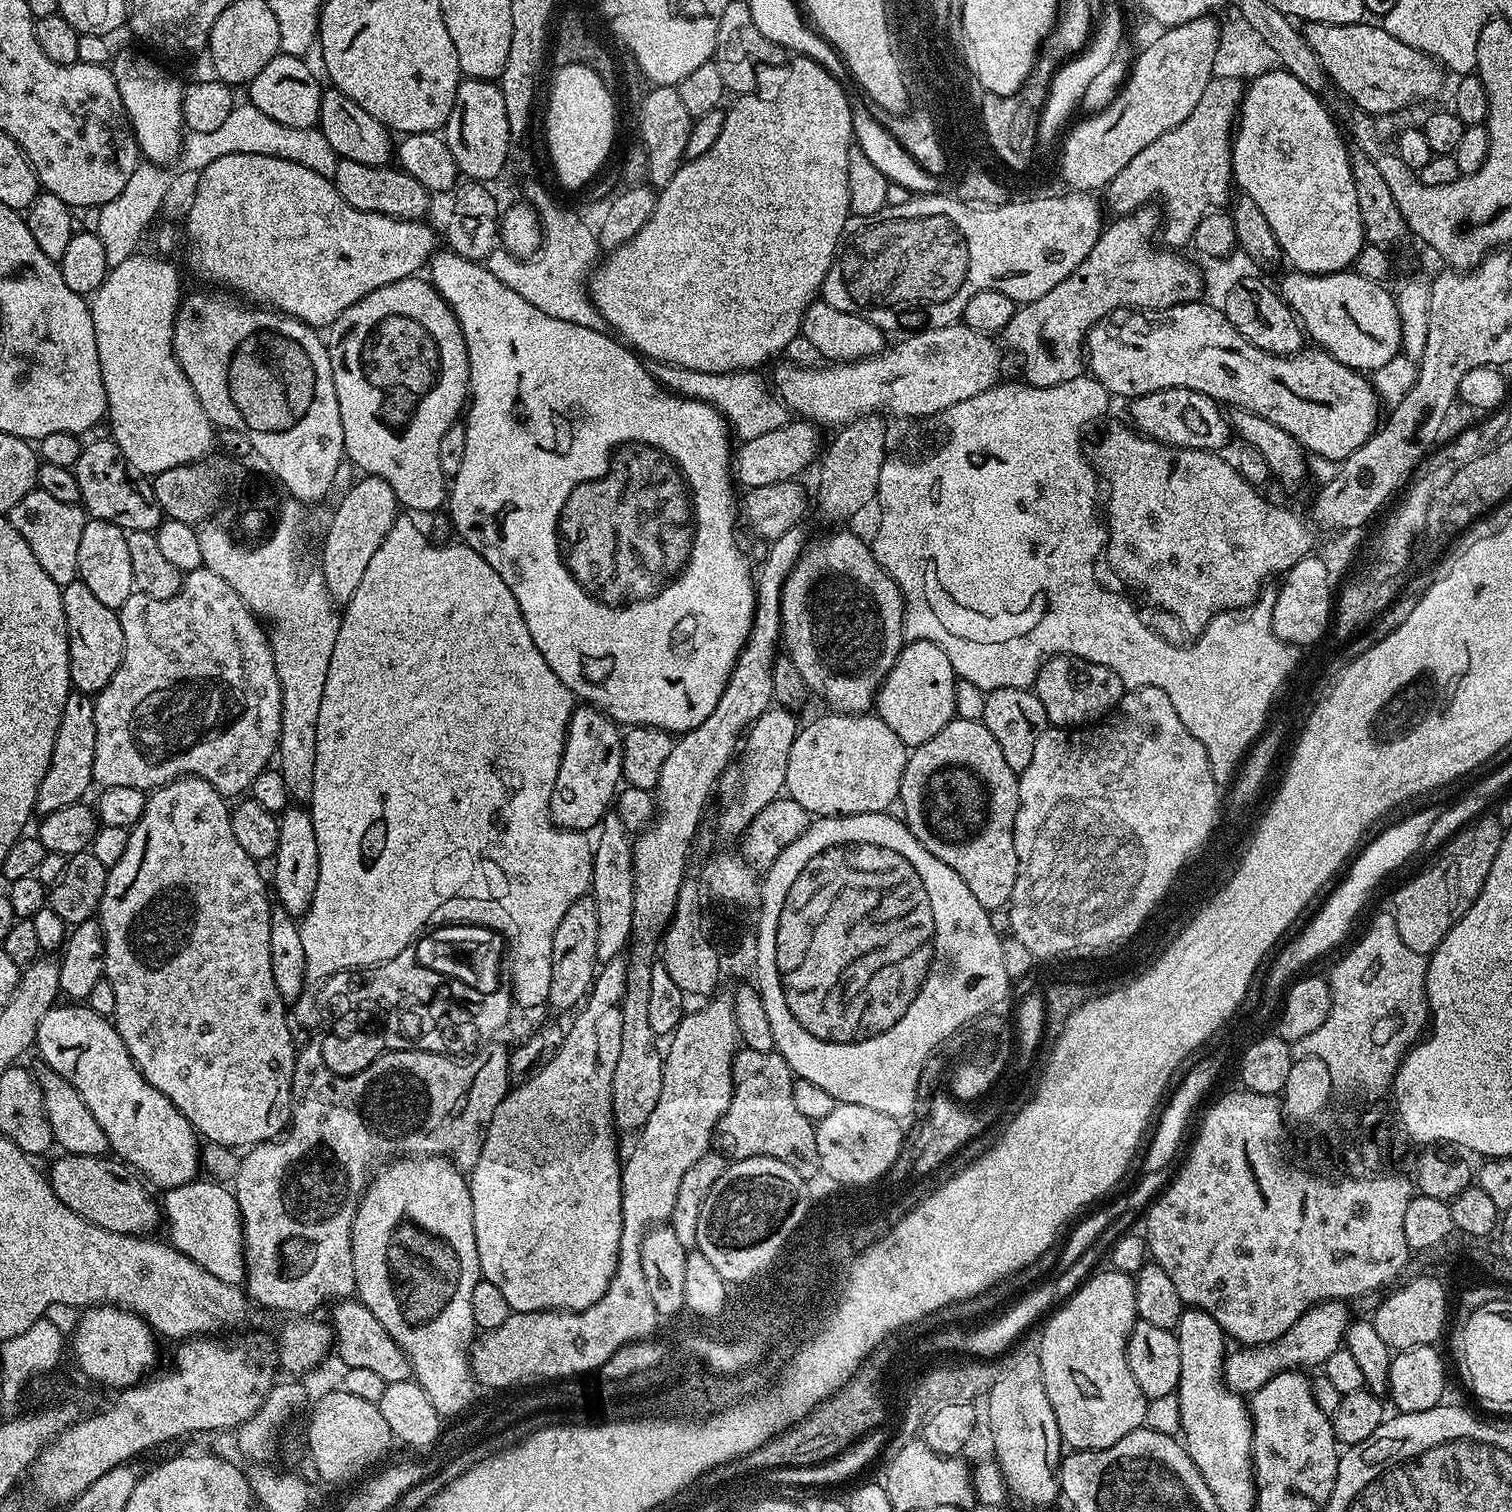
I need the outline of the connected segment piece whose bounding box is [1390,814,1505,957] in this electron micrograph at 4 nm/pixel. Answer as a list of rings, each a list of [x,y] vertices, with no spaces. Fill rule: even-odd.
[[[1495,815],[1473,819],[1443,845],[1442,851],[1435,857],[1437,860],[1425,872],[1418,873],[1397,890],[1390,908],[1396,918],[1398,934],[1410,950],[1427,957],[1460,921],[1462,914],[1470,910],[1480,896],[1490,874],[1490,866],[1494,866],[1494,854],[1498,854],[1504,830]]]

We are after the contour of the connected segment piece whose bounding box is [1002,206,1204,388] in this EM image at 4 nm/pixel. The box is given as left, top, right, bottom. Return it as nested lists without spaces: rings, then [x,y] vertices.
[[[1145,206],[1136,209],[1135,212],[1128,213],[1127,216],[1122,216],[1112,221],[1101,231],[1098,242],[1094,242],[1094,250],[1090,250],[1090,254],[1086,257],[1081,264],[1077,266],[1062,282],[1058,282],[1058,286],[1054,286],[1054,290],[1050,290],[1046,294],[1042,294],[1042,298],[1038,298],[1029,304],[1021,304],[1016,309],[1016,313],[1010,318],[1010,322],[1005,326],[1002,333],[1004,339],[1003,347],[1005,349],[1013,348],[1014,351],[1020,355],[1020,364],[1024,367],[1024,377],[1022,377],[1025,385],[1033,388],[1042,388],[1046,386],[1058,386],[1062,382],[1070,382],[1074,378],[1085,375],[1086,372],[1086,341],[1088,339],[1088,331],[1097,324],[1103,316],[1108,316],[1116,308],[1169,308],[1175,304],[1188,304],[1192,300],[1200,300],[1204,291],[1204,282],[1201,276],[1201,269],[1191,264],[1186,257],[1180,256],[1179,251],[1169,250],[1167,247],[1159,246],[1155,248],[1152,245],[1152,239],[1157,239],[1158,233],[1162,228],[1162,216],[1159,211],[1155,212],[1155,207]]]

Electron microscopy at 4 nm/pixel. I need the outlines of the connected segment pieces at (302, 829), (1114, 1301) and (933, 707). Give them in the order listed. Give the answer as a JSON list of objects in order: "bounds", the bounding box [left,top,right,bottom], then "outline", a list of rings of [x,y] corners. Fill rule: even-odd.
[{"bounds":[270,806,320,918],"outline":[[[289,806],[279,813],[278,819],[280,822],[278,842],[280,844],[276,847],[274,857],[276,873],[270,876],[270,884],[274,889],[274,896],[279,907],[285,908],[293,918],[300,918],[307,908],[309,911],[313,907],[316,899],[316,887],[320,881],[318,838],[314,834],[314,822],[307,807]]]},{"bounds":[1038,1270,1150,1452],"outline":[[[1100,1270],[1090,1275],[1066,1302],[1047,1317],[1048,1325],[1040,1336],[1038,1349],[1046,1398],[1050,1398],[1060,1439],[1069,1449],[1082,1452],[1096,1452],[1100,1448],[1114,1446],[1118,1438],[1126,1438],[1126,1434],[1145,1423],[1144,1415],[1150,1408],[1150,1401],[1142,1394],[1142,1390],[1138,1390],[1134,1374],[1130,1374],[1126,1358],[1128,1339],[1138,1319],[1136,1281],[1127,1272],[1107,1271]]]},{"bounds":[878,640,957,745],"outline":[[[928,640],[905,643],[900,649],[900,655],[896,658],[896,664],[884,677],[878,689],[878,708],[880,704],[878,715],[892,727],[894,734],[899,740],[903,740],[905,745],[922,745],[954,719],[957,679],[956,673],[952,671],[952,663],[948,661],[948,656],[937,644],[931,644]]]}]

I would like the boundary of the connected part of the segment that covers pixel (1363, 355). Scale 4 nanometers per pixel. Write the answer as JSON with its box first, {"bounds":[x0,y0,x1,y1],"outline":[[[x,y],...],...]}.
{"bounds":[1278,270,1402,374],"outline":[[[1288,270],[1280,280],[1278,293],[1282,300],[1296,313],[1305,333],[1317,340],[1319,347],[1329,352],[1335,360],[1350,366],[1356,372],[1373,374],[1395,356],[1401,355],[1402,326],[1396,296],[1384,289],[1378,280],[1371,280],[1355,270],[1331,272],[1325,276],[1311,276],[1309,272]]]}

